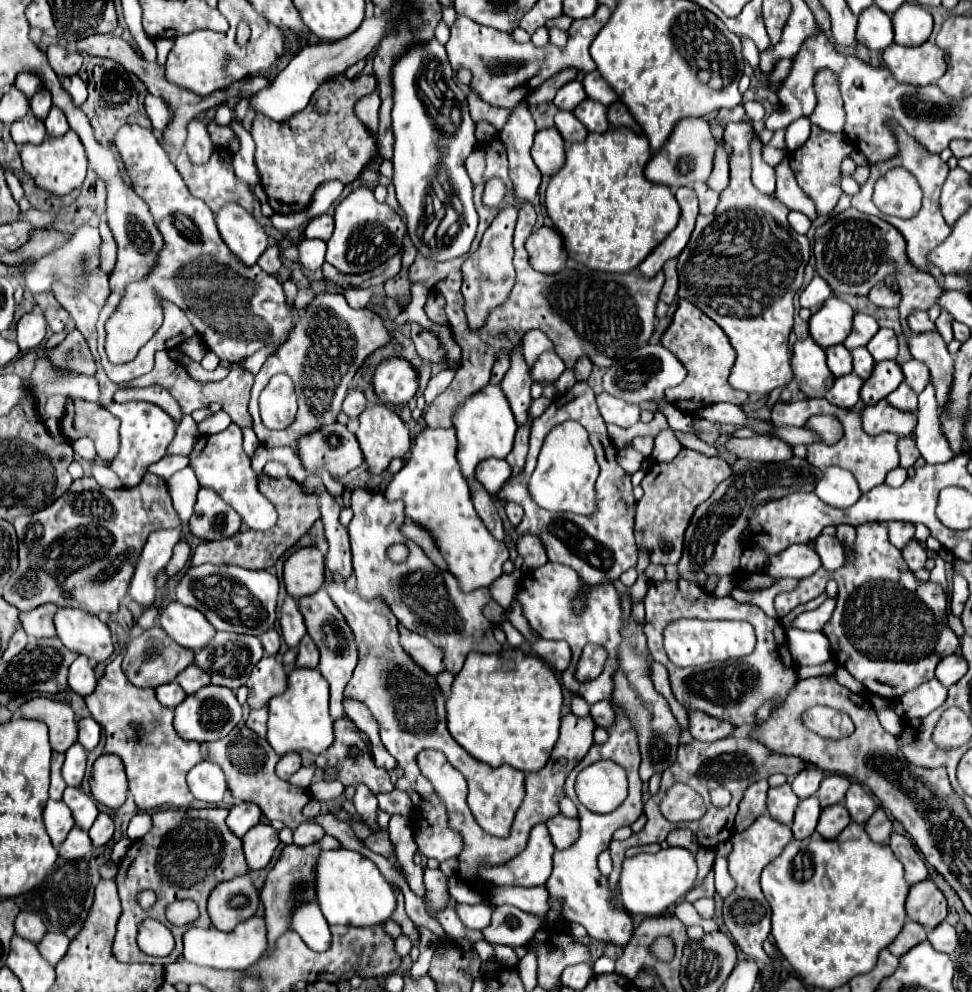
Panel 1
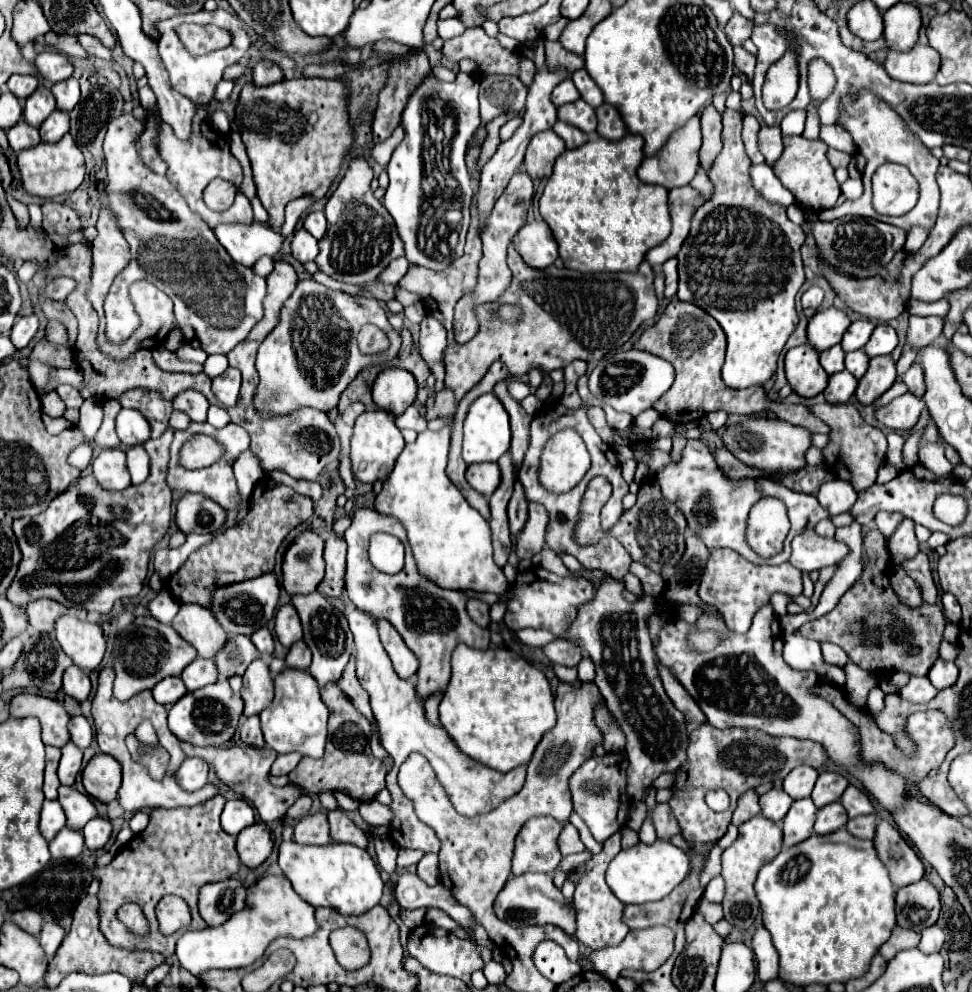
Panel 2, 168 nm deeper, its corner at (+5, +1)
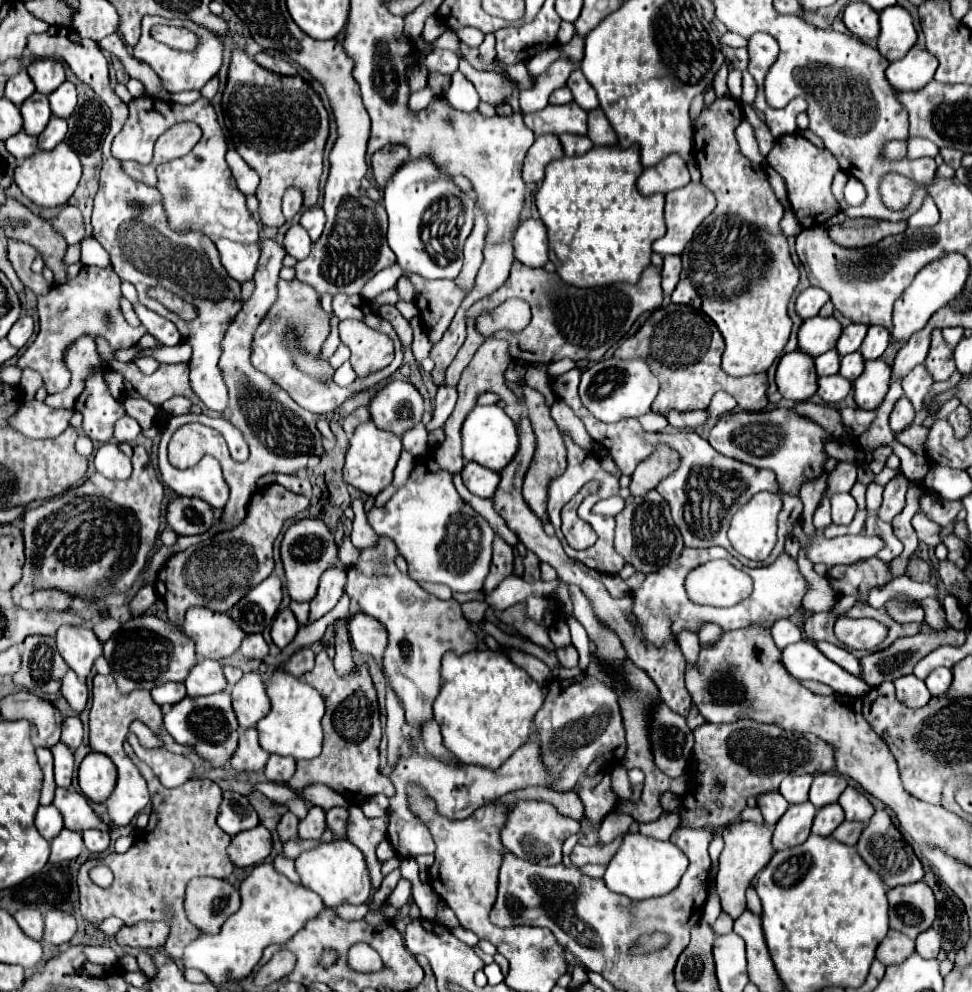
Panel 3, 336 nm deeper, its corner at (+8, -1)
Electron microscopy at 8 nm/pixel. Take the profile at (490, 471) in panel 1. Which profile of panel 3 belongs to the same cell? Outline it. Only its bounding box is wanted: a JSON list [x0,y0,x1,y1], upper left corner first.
[461,463,499,497]

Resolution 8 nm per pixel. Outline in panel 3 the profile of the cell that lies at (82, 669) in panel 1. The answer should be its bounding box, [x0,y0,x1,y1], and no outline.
[61,671,89,713]

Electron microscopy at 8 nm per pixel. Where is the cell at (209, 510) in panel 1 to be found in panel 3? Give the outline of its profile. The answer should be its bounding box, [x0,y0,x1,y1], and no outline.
[167,497,215,535]

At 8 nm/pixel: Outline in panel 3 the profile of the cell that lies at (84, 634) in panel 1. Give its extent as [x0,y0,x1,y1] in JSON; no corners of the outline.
[57,625,103,679]

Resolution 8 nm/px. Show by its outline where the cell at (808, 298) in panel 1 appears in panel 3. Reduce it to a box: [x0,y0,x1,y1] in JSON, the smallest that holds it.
[795,287,829,319]

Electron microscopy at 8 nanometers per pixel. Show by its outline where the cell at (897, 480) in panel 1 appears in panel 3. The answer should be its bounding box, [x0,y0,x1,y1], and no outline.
[867,481,883,511]

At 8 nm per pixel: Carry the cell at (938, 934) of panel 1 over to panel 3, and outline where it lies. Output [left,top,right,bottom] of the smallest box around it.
[915,929,941,959]

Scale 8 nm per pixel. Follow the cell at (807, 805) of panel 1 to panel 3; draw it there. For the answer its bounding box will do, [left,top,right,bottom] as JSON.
[773,801,817,851]

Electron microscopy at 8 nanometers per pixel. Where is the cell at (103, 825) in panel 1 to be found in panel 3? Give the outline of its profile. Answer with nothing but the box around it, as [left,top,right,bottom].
[81,829,109,853]

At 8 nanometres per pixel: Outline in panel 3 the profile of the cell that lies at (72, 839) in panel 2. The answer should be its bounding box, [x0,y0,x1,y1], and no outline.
[49,829,83,863]

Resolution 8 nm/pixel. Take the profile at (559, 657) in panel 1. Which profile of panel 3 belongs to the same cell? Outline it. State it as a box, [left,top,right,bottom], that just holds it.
[555,645,579,667]

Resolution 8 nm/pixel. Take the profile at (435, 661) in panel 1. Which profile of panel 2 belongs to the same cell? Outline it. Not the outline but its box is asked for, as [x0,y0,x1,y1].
[378,619,418,679]

